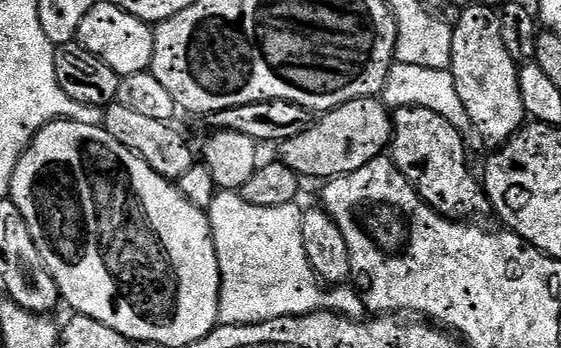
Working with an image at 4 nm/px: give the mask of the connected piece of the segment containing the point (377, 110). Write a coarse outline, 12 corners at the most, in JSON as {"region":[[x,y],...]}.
{"region":[[367,96],[279,145],[301,178],[345,176],[392,142],[392,112]]}

